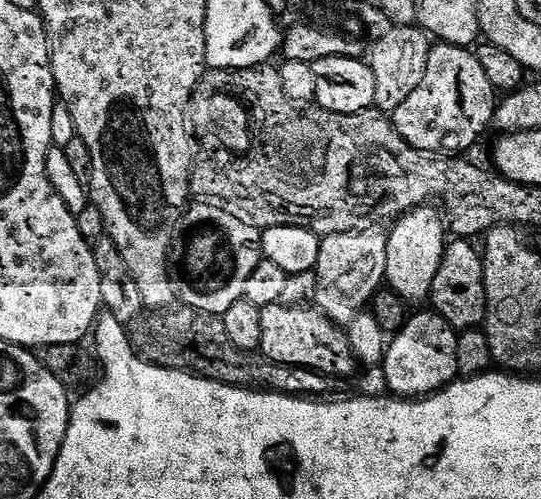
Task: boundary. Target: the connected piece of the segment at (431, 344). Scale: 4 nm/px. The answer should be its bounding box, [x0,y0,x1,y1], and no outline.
[380,312,459,400]

